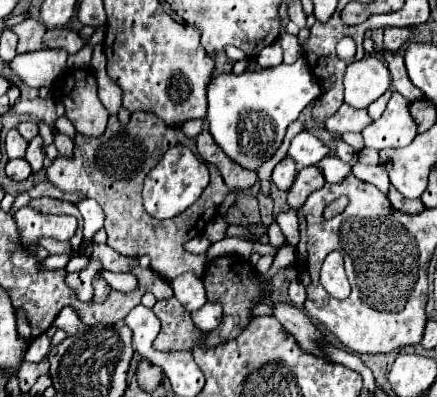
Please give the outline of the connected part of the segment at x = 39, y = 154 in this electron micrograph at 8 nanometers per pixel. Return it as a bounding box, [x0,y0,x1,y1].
[25,135,45,173]

